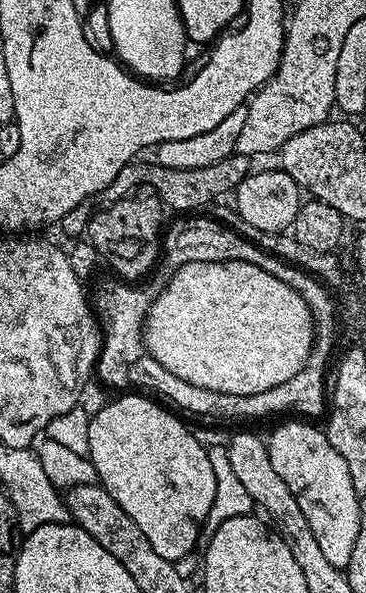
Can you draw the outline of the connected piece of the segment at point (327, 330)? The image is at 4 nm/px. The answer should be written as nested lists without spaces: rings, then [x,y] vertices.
[[[179,215],[174,219],[175,222],[166,226],[165,232],[161,237],[161,256],[159,264],[153,270],[153,278],[155,277],[156,286],[162,287],[169,283],[169,279],[181,267],[185,267],[185,263],[213,263],[214,261],[240,261],[241,263],[253,263],[253,267],[261,267],[261,271],[269,271],[269,275],[277,275],[277,279],[281,279],[285,283],[289,283],[289,287],[293,287],[297,291],[297,295],[301,295],[301,299],[305,299],[305,303],[313,307],[315,315],[315,347],[311,354],[311,358],[305,363],[305,367],[301,367],[301,371],[297,371],[297,375],[293,375],[293,379],[288,379],[286,383],[281,383],[277,387],[269,387],[269,391],[261,391],[261,395],[245,395],[238,397],[237,395],[229,395],[225,402],[227,413],[231,417],[267,417],[270,413],[287,413],[283,415],[294,415],[299,419],[319,419],[325,413],[325,385],[323,389],[323,372],[327,369],[327,356],[331,353],[331,348],[335,345],[335,301],[332,290],[328,289],[319,278],[314,277],[312,273],[307,273],[304,269],[299,269],[296,265],[291,265],[288,261],[282,261],[281,258],[266,253],[260,245],[256,245],[254,241],[245,239],[241,235],[237,235],[237,231],[233,231],[227,225],[222,225],[216,221],[214,216],[199,217],[203,215]]]

